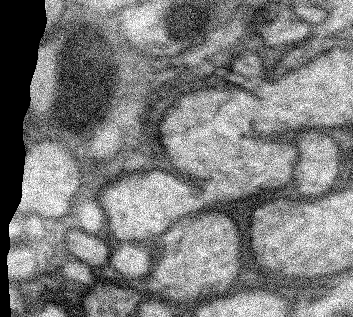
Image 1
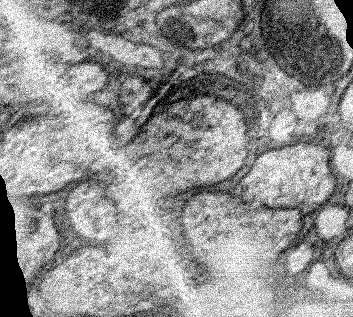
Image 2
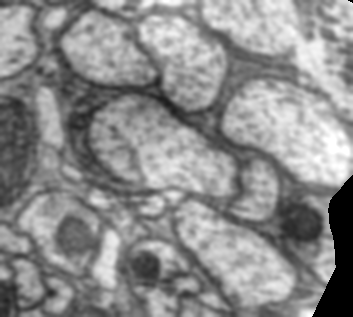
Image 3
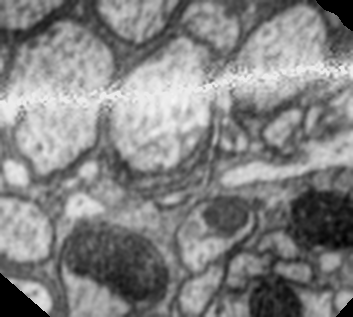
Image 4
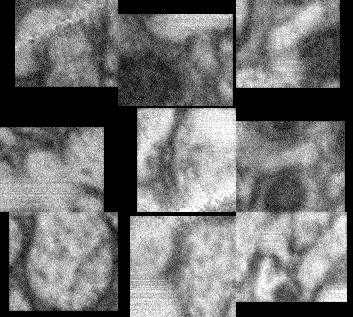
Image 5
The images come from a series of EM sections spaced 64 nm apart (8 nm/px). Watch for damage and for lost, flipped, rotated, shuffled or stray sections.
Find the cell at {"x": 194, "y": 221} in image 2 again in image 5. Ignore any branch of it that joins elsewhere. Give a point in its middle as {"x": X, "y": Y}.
{"x": 215, "y": 255}

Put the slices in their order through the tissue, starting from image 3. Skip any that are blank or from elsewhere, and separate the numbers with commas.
3, 5, 1, 4, 2

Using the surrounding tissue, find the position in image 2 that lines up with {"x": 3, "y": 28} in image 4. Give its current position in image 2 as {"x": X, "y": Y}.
{"x": 268, "y": 285}

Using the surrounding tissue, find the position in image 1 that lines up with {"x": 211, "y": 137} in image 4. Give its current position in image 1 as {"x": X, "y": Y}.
{"x": 235, "y": 83}

